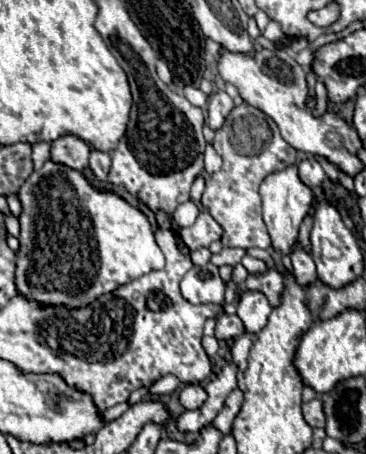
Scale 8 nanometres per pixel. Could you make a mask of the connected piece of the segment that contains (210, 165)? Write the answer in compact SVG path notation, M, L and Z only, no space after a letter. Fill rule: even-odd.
M207 144L204 153L204 167L205 171L212 174L218 171L222 166L222 159L216 153L211 144Z

